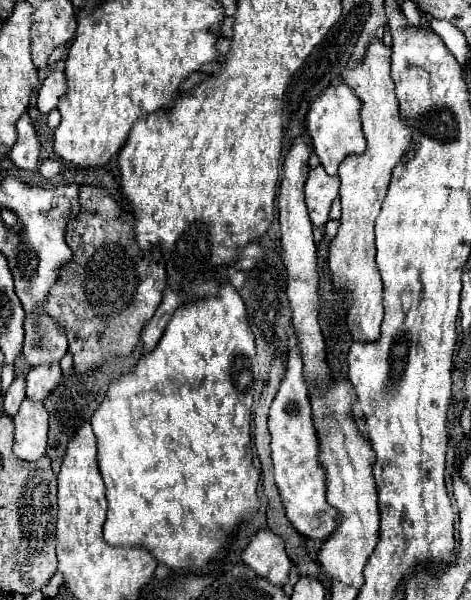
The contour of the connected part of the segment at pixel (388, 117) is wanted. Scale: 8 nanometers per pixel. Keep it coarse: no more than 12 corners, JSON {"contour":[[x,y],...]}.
{"contour":[[374,38],[342,72],[368,148],[342,160],[330,270],[354,342],[384,318],[374,220],[410,126]]}

